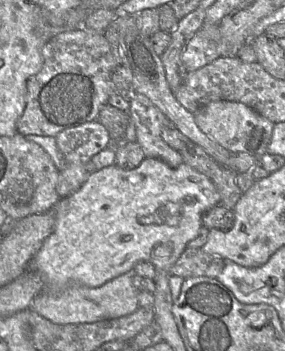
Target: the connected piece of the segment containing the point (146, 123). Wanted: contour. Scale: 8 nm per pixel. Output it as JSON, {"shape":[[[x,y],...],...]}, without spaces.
{"shape":[[[134,93],[130,102],[135,141],[142,147],[146,158],[160,159],[171,167],[182,164],[181,154],[171,148],[161,136],[164,126],[172,126],[172,122],[145,95]]]}

